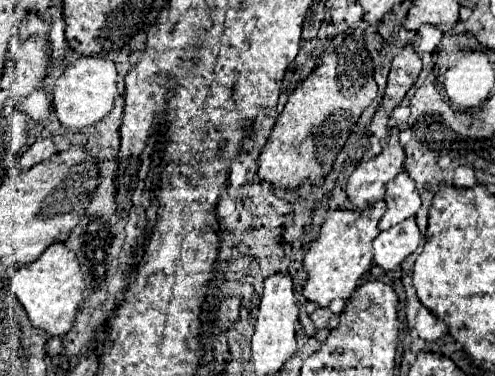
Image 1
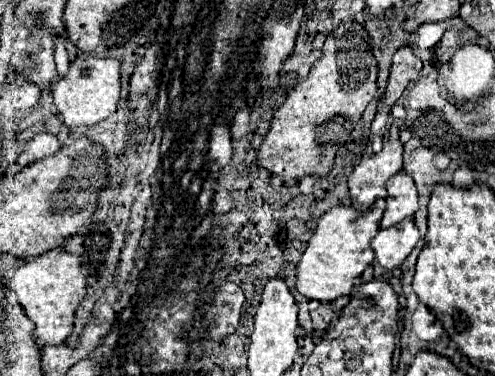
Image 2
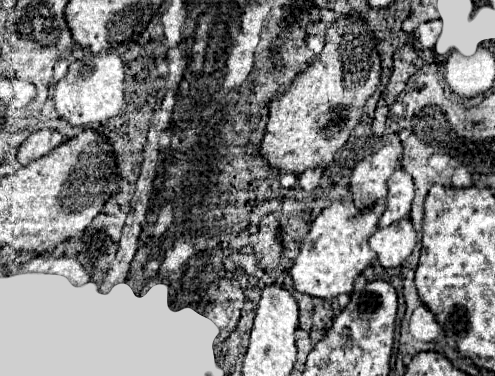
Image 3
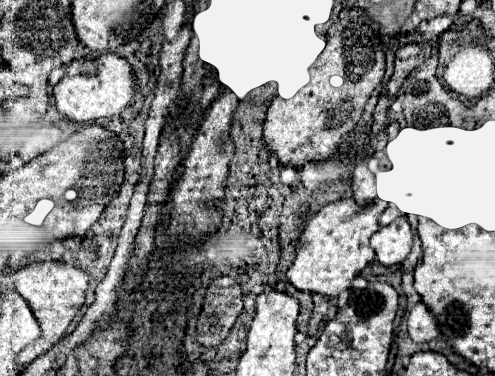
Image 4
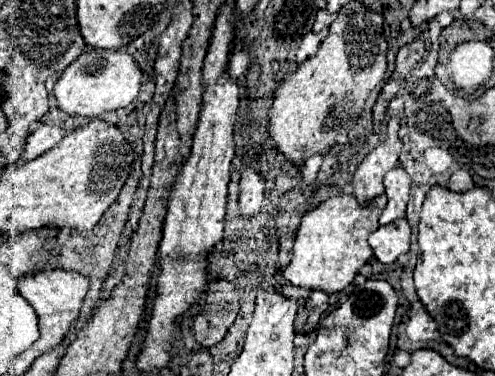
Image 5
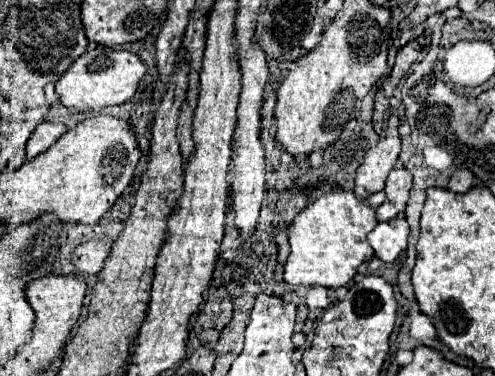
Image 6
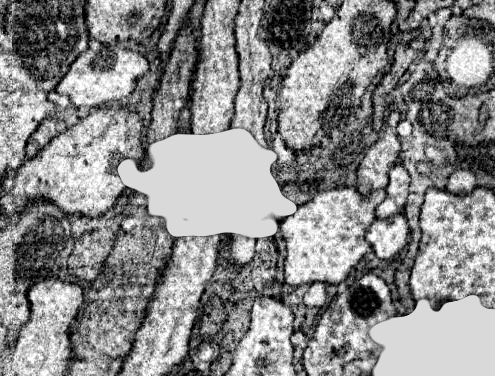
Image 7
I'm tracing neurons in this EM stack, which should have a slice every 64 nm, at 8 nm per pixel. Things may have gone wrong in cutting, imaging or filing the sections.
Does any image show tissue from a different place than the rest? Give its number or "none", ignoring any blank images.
none

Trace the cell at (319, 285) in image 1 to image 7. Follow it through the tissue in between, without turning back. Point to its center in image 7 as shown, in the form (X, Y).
(325, 240)

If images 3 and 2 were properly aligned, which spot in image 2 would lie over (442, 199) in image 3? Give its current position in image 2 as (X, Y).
(442, 199)

